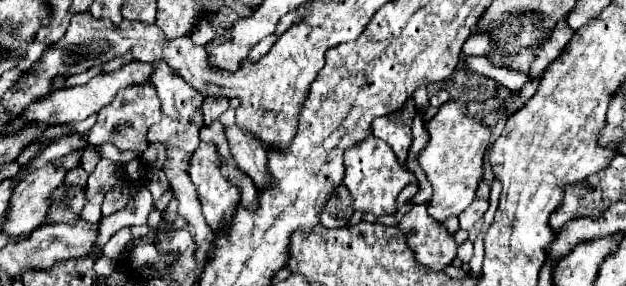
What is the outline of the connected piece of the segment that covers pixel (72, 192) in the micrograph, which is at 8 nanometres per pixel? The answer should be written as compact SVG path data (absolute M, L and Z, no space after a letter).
M60 184L50 196L50 208L44 224L70 224L74 226L82 218L82 208L86 206L86 186L66 186Z

